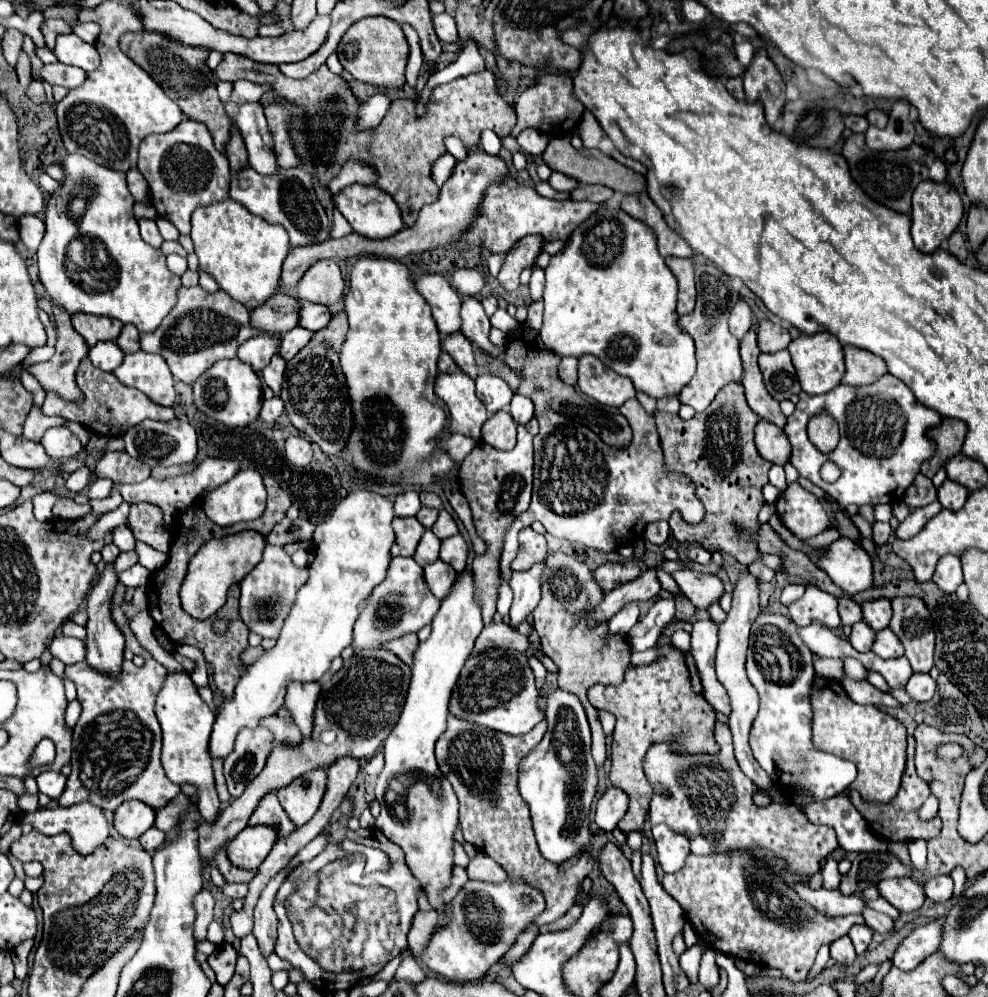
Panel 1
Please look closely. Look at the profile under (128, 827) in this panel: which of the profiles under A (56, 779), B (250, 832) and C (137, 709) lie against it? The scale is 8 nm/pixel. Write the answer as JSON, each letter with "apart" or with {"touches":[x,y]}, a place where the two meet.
{"A":"apart","B":"apart","C":{"touches":[137,800]}}

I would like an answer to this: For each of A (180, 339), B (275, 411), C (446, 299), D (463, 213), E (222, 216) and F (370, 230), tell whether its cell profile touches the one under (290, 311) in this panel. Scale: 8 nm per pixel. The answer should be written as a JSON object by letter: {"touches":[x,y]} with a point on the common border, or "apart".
{"A":{"touches":[252,322]},"B":"apart","C":"apart","D":{"touches":[287,293]},"E":{"touches":[265,301]},"F":"apart"}

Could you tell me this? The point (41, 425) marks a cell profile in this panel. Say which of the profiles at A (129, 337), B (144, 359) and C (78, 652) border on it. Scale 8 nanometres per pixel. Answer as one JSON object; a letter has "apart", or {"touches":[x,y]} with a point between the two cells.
{"A":"apart","B":"apart","C":"apart"}

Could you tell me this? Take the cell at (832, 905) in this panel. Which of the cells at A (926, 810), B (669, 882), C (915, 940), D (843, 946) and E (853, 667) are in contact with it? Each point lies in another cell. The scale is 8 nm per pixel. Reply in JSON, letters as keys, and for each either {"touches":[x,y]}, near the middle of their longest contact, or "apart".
{"A":"apart","B":{"touches":[819,911]},"C":"apart","D":"apart","E":"apart"}

